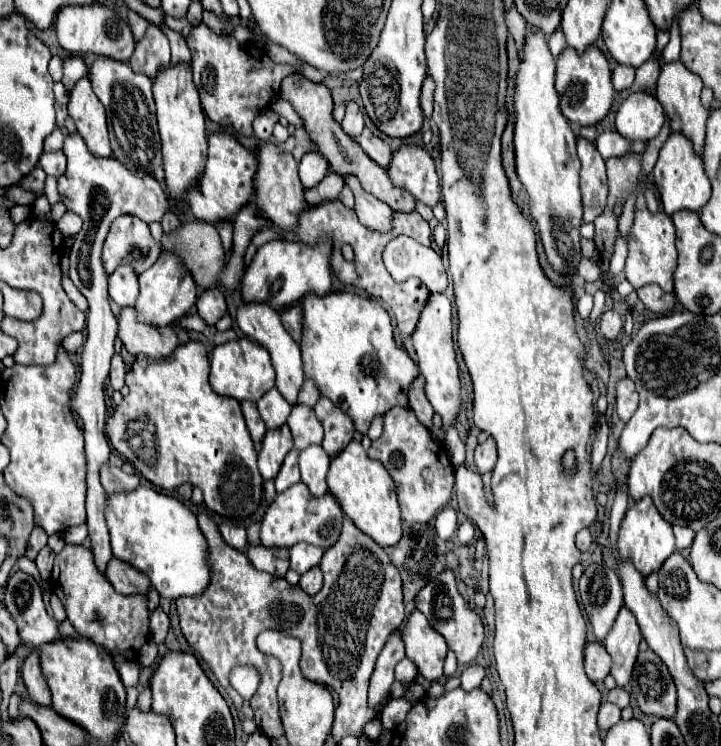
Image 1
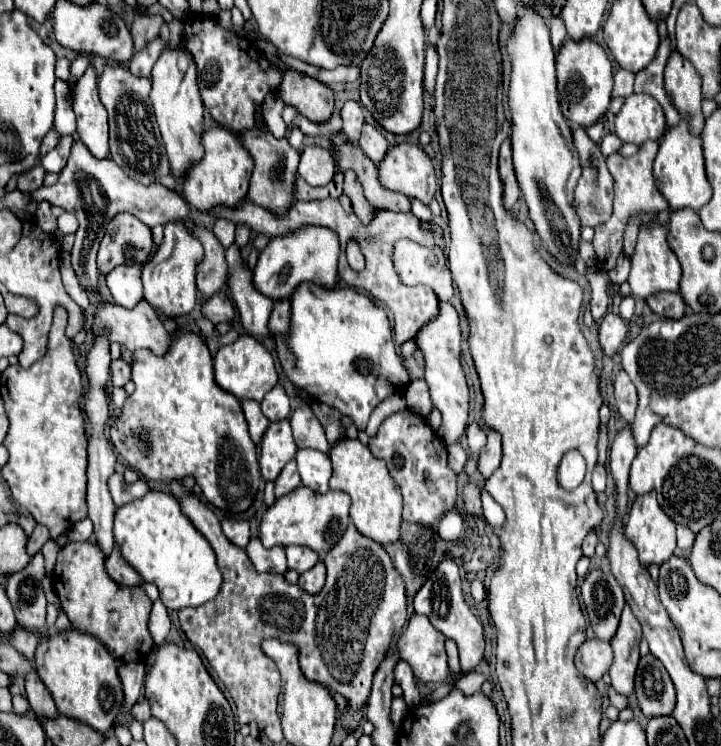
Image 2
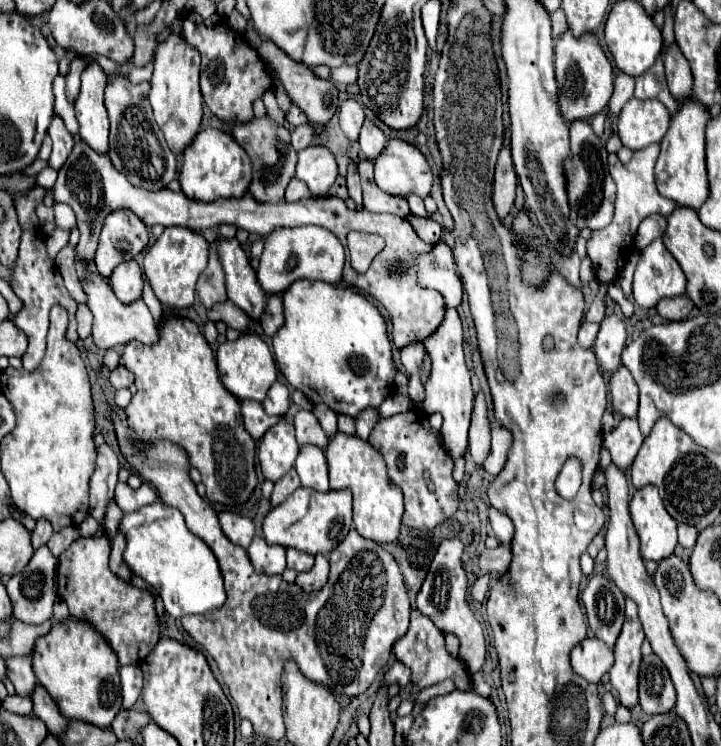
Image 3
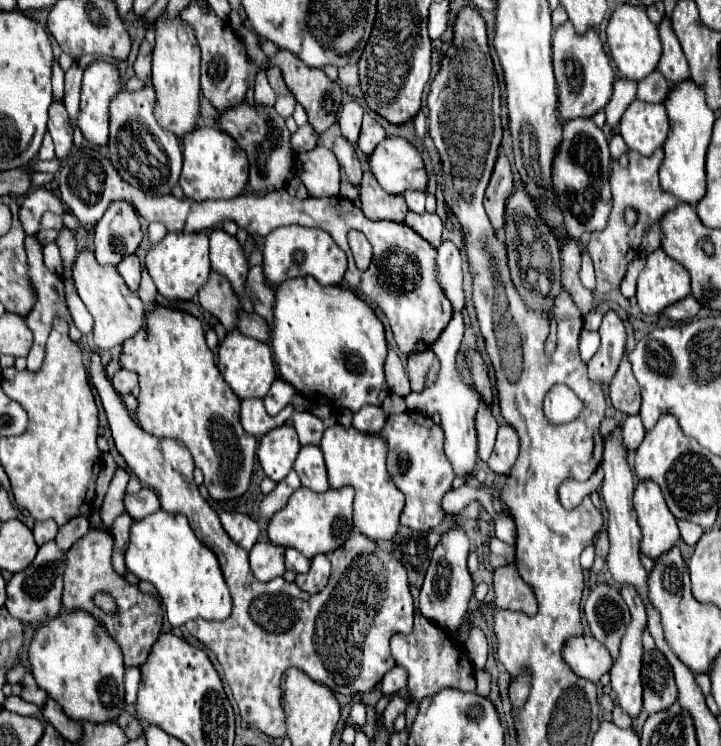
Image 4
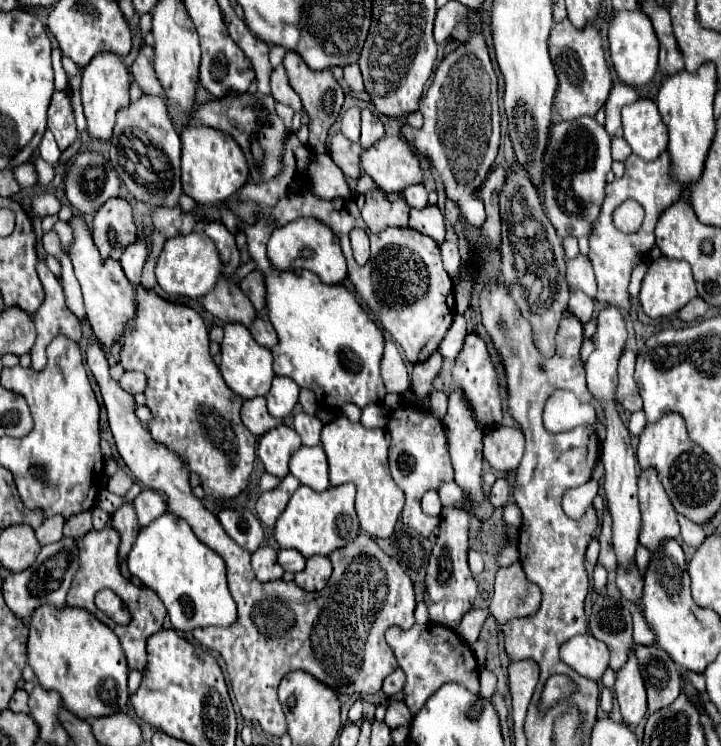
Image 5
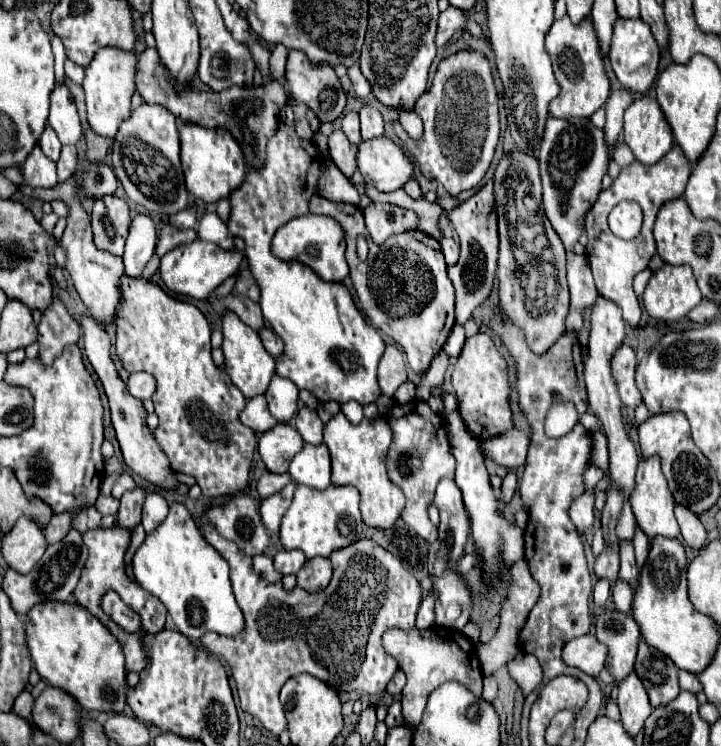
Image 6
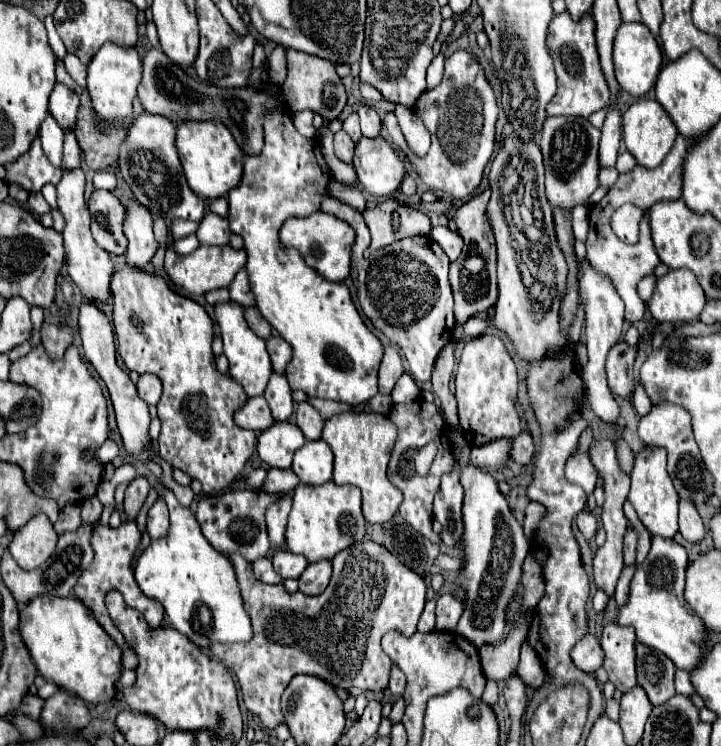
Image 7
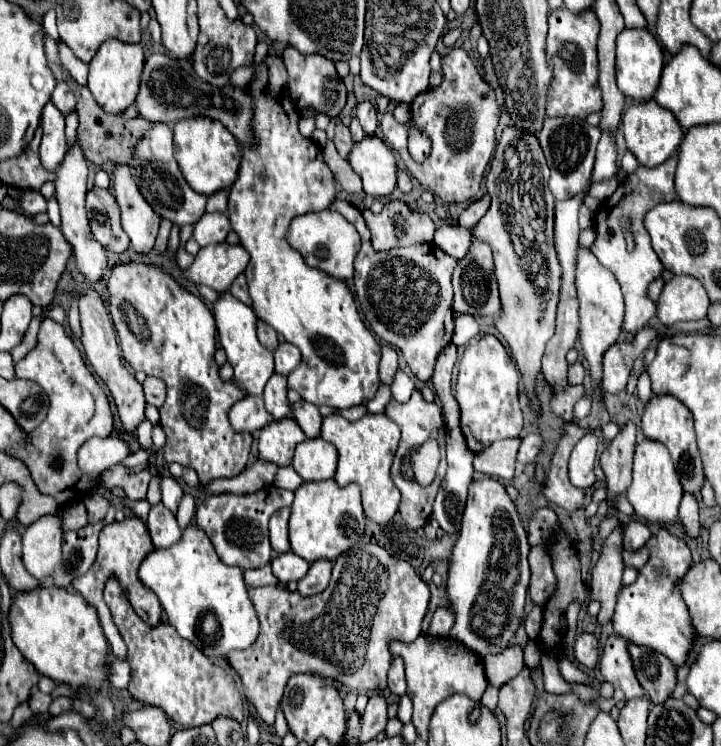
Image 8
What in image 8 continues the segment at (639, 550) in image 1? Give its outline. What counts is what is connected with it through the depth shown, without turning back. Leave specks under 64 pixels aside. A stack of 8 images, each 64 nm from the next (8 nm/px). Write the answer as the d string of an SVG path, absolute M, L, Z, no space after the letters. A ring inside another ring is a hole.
M644 440L642 444L638 444L636 454L634 454L634 466L632 466L632 484L626 492L626 498L634 506L636 516L646 520L648 524L658 524L662 528L670 528L676 522L678 504L680 504L682 494L684 492L682 492L678 476L672 468L668 448L664 448L664 444L654 442L654 440Z

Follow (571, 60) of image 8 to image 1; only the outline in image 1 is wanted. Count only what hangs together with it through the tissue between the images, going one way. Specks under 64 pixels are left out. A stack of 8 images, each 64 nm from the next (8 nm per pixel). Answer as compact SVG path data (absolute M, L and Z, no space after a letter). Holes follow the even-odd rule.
M596 46L588 48L584 56L572 52L572 48L564 48L564 52L556 58L556 92L560 98L562 114L574 126L596 126L598 122L602 122L614 102L610 64L606 56Z

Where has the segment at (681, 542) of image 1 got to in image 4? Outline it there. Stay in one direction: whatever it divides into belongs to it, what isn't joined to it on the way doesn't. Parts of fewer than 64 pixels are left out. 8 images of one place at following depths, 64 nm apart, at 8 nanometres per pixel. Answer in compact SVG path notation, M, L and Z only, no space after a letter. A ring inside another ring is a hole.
M678 520L678 528L680 528L682 542L688 544L688 546L694 546L700 540L700 536L704 534L704 530L700 526L696 526L696 524L688 522L688 520Z

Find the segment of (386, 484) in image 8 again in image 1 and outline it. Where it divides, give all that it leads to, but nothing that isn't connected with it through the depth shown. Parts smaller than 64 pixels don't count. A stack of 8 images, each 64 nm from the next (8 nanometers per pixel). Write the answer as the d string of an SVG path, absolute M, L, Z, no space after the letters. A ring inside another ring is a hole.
M352 440L352 444L332 460L328 472L328 488L338 500L342 512L356 524L358 530L368 534L376 544L386 548L394 546L402 538L400 506L392 488L392 478L378 460L368 458L360 442Z

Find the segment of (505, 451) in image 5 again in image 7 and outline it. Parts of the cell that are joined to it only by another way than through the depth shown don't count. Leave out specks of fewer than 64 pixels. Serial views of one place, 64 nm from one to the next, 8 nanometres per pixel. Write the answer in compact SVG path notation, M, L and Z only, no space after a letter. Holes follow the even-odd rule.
M520 432L518 436L512 438L512 448L510 448L510 460L516 464L530 464L532 462L532 452L534 452L534 440L528 432Z

